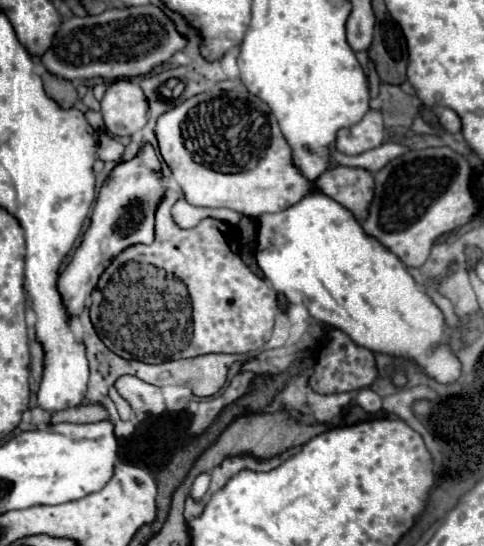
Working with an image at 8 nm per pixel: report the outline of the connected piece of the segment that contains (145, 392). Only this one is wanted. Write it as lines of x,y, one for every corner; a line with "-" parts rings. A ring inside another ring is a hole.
119,376
119,380
115,380
113,386
137,412
137,420
145,420
149,414
165,412
163,394
157,386
147,384
137,376

